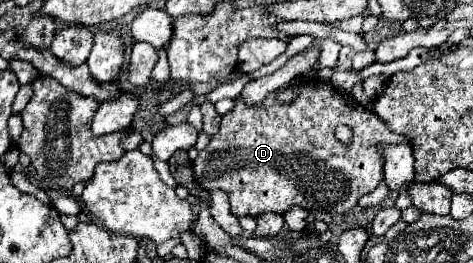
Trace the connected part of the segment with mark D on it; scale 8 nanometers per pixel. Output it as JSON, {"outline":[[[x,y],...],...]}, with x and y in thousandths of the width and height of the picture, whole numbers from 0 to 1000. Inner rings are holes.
{"outline":[[[651,316],[617,399],[592,399],[579,369],[584,354],[571,354],[558,392],[533,414],[499,376],[495,430],[469,445],[465,490],[448,521],[444,551],[406,612],[406,650],[419,711],[436,726],[474,726],[486,749],[490,817],[596,817],[617,787],[727,810],[744,795],[765,741],[791,726],[808,688],[808,605],[795,574],[795,544],[858,544],[858,521],[825,498],[795,430],[765,407],[736,407],[723,354],[715,354],[698,316]],[[723,468],[740,475],[748,498],[748,529],[736,559],[706,529],[706,490]]]}

